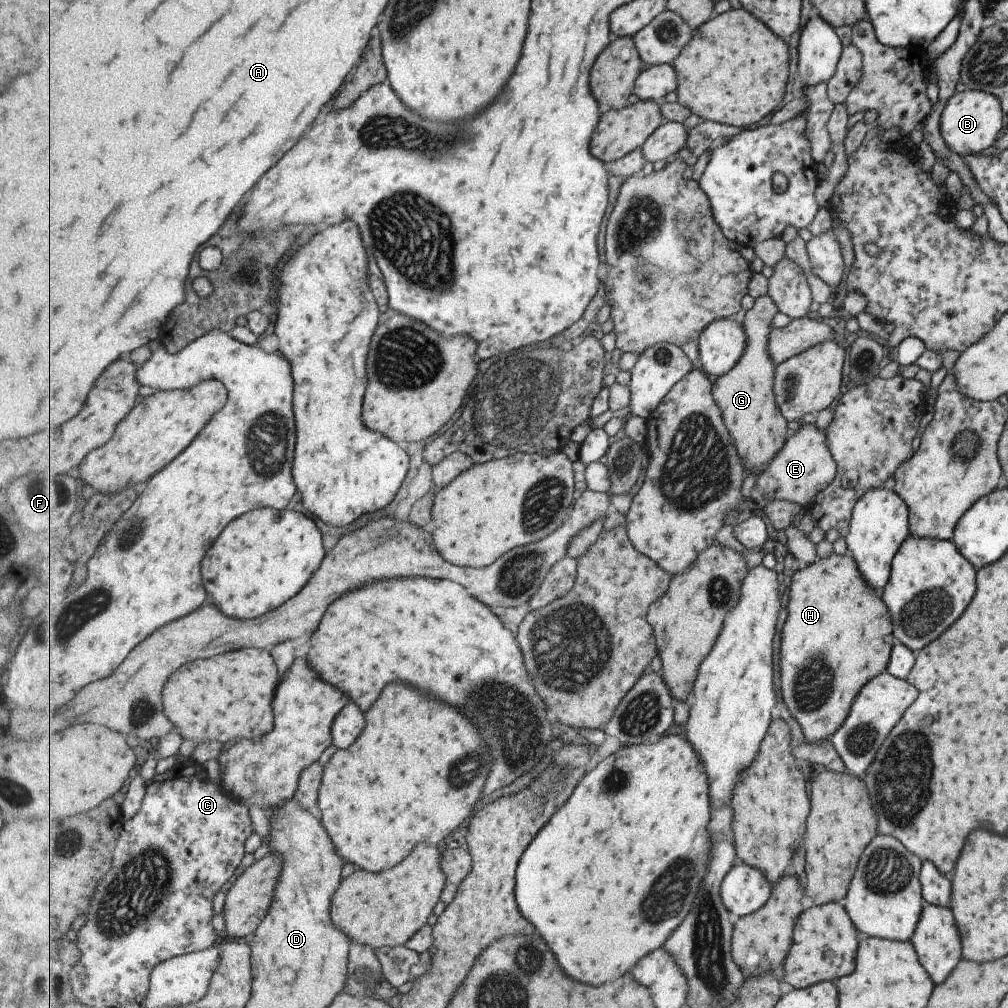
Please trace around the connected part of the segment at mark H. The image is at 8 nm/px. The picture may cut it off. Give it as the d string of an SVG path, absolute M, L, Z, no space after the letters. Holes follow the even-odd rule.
M832 552L826 558L817 557L811 564L803 565L799 571L794 573L790 584L786 622L785 630L781 634L783 698L791 714L801 724L807 744L817 744L834 734L835 730L841 726L853 699L862 690L862 686L886 668L893 645L891 616L878 591L867 586L867 582L863 582L863 576L859 568L855 566L851 554L846 552L844 555L837 555ZM807 668L823 668L823 672L811 670L811 678L807 684L807 672L809 672ZM813 676L825 678L825 684L823 684L825 690L821 694L823 698L819 696L819 690L817 694L811 692L813 688L819 686L811 682Z

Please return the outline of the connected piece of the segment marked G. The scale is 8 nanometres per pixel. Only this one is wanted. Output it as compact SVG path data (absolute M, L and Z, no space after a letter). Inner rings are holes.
M771 295L761 296L747 310L743 326L747 330L747 350L739 364L731 372L717 377L714 382L715 400L721 408L723 420L730 430L733 444L743 460L748 472L753 472L758 479L763 470L773 462L773 458L787 444L787 418L777 406L775 398L775 370L778 364L769 354L769 336L773 332L773 320L780 312L778 303ZM766 465L766 467L765 467Z

